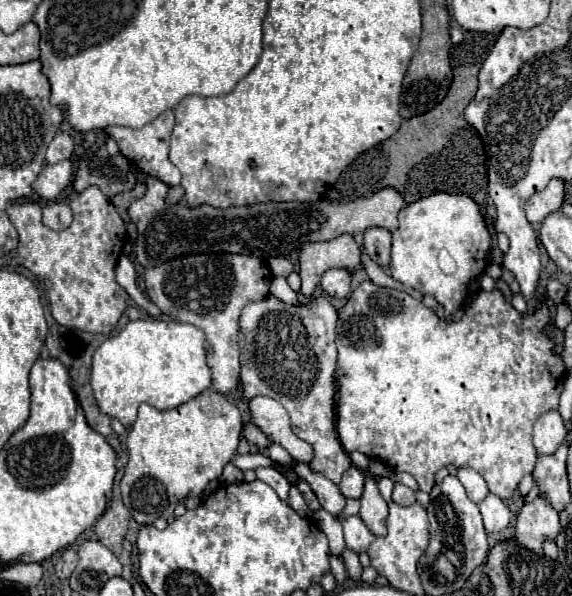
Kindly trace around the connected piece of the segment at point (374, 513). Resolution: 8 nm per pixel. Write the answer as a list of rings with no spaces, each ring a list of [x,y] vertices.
[[[366,478],[364,484],[364,494],[360,498],[360,518],[364,520],[364,524],[370,528],[372,534],[376,536],[384,536],[386,534],[386,516],[388,516],[388,504],[382,500],[376,480],[374,478]]]

